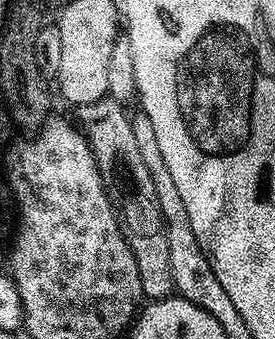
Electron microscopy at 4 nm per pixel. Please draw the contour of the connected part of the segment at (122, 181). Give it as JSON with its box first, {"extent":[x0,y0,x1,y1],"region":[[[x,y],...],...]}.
{"extent":[75,94,175,302],"region":[[[107,94],[95,102],[76,105],[75,120],[91,146],[105,193],[111,206],[117,212],[117,221],[123,238],[127,246],[131,246],[131,254],[135,256],[135,266],[139,266],[139,286],[142,297],[149,302],[165,300],[175,292],[171,278],[171,250],[167,247],[167,226],[163,222],[163,210],[159,210],[159,197],[155,195],[155,182],[151,182],[151,174],[143,162],[143,157],[139,154],[139,146],[135,142],[135,130],[131,130],[131,116],[128,111],[125,113],[125,110],[127,108],[124,103],[113,100]]]}

